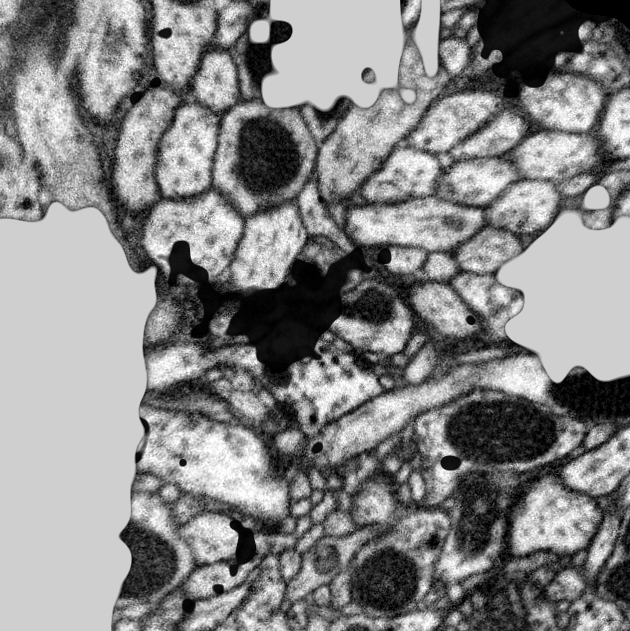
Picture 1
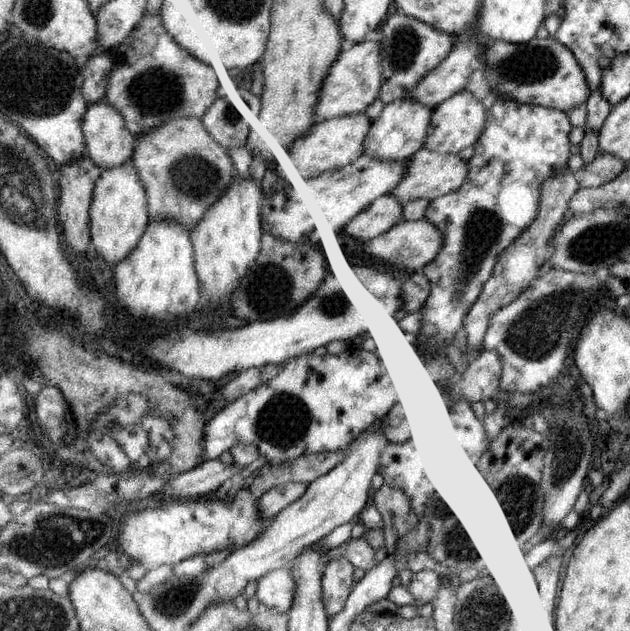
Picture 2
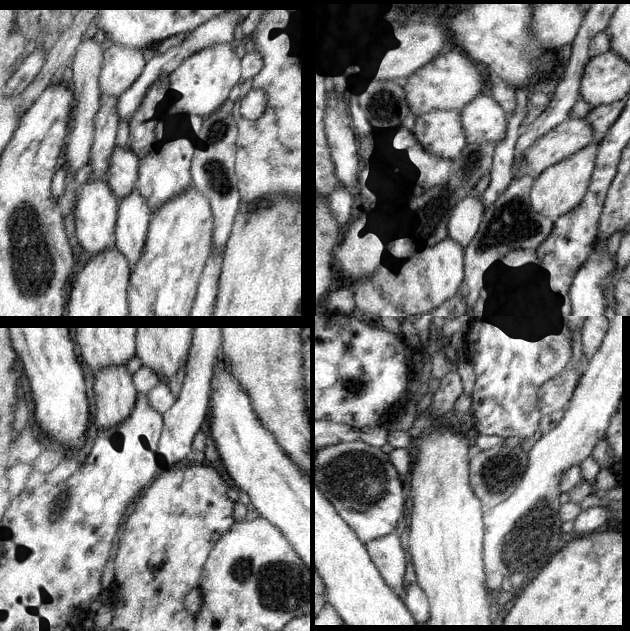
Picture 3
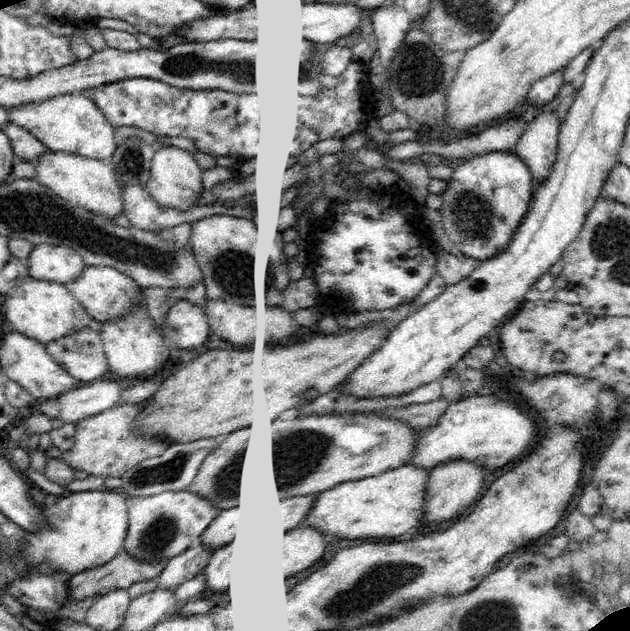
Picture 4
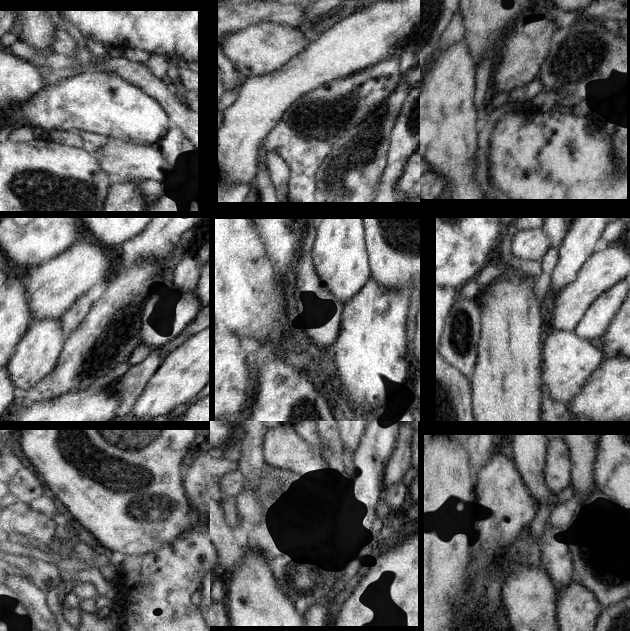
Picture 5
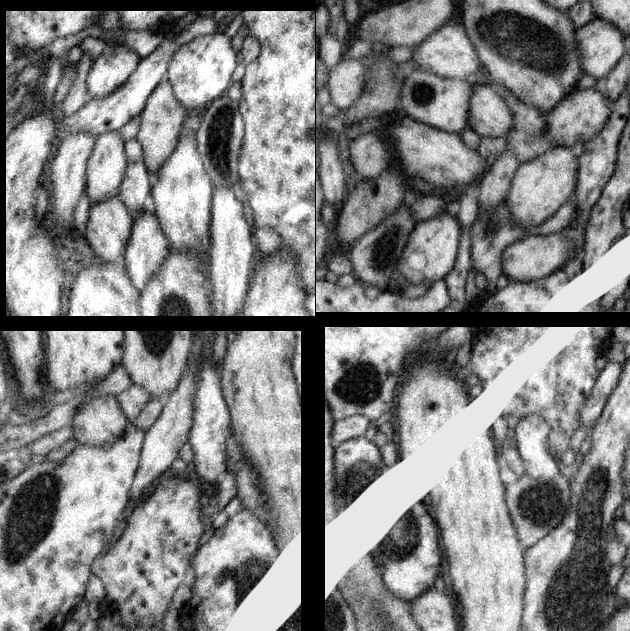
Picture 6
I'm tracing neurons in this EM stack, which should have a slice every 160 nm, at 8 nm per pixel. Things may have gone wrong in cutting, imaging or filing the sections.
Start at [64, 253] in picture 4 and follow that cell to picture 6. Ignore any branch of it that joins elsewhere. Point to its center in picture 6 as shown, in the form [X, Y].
[491, 114]

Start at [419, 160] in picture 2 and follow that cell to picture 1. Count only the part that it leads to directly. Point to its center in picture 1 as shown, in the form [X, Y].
[494, 251]

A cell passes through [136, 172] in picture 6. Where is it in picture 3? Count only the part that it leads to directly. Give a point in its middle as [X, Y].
[125, 164]

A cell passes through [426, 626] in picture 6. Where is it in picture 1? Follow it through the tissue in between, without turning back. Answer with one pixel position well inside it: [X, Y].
[217, 539]

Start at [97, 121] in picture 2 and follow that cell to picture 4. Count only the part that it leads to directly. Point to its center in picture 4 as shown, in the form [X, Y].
[227, 525]

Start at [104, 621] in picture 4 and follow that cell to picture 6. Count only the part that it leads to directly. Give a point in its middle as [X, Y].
[111, 72]

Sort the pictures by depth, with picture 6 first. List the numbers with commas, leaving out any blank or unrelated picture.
6, 3, 4, 5, 1, 2

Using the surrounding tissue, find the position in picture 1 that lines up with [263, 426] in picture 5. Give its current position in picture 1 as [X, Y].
[397, 496]

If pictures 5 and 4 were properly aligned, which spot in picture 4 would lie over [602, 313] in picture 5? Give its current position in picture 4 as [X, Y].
[72, 356]

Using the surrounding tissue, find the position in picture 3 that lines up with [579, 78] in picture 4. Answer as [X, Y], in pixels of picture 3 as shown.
[406, 614]

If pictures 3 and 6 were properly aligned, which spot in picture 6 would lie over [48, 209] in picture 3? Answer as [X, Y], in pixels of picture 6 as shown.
[49, 195]

